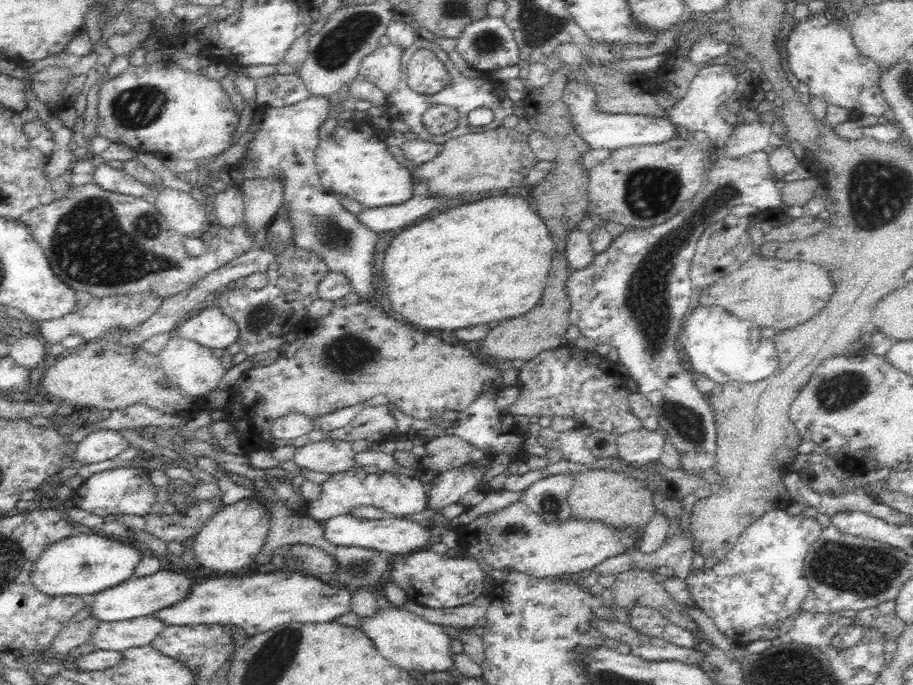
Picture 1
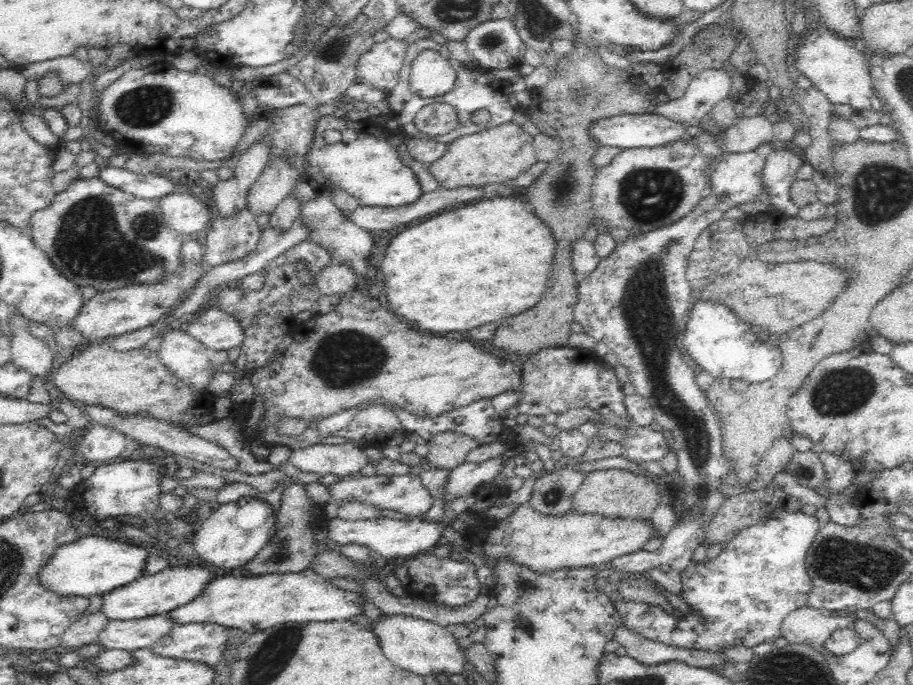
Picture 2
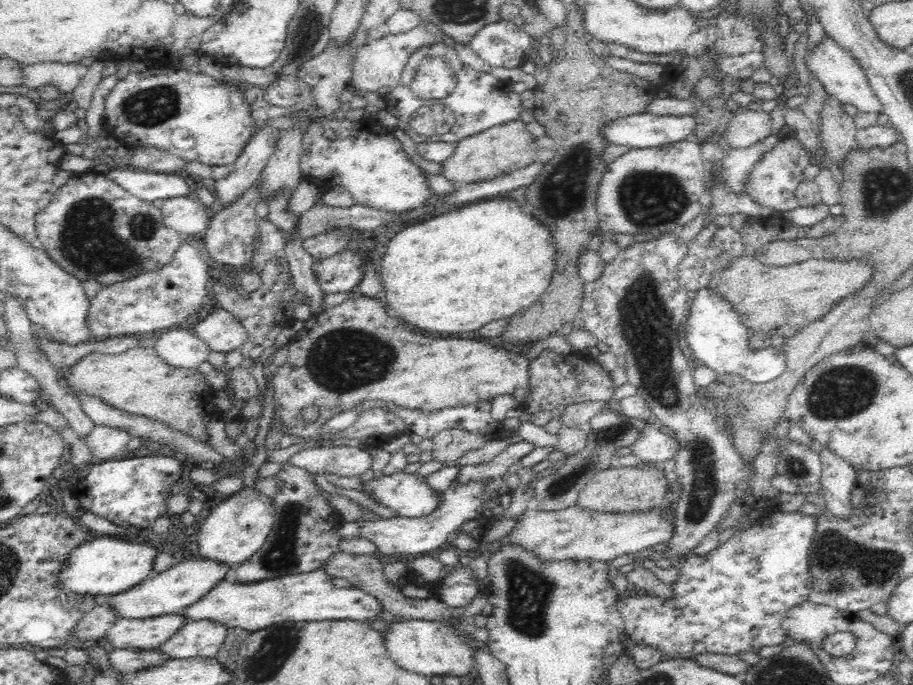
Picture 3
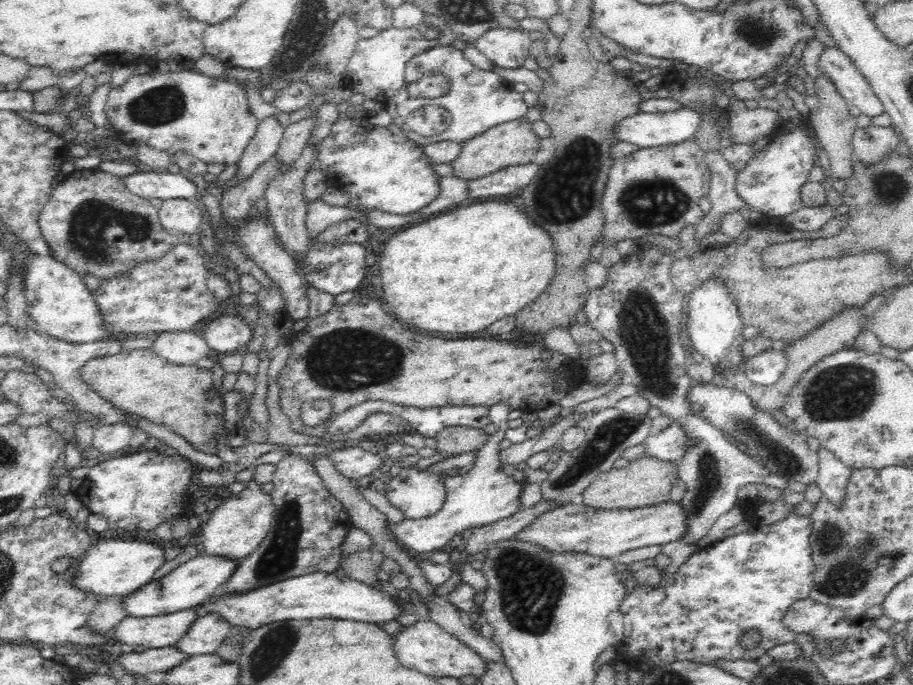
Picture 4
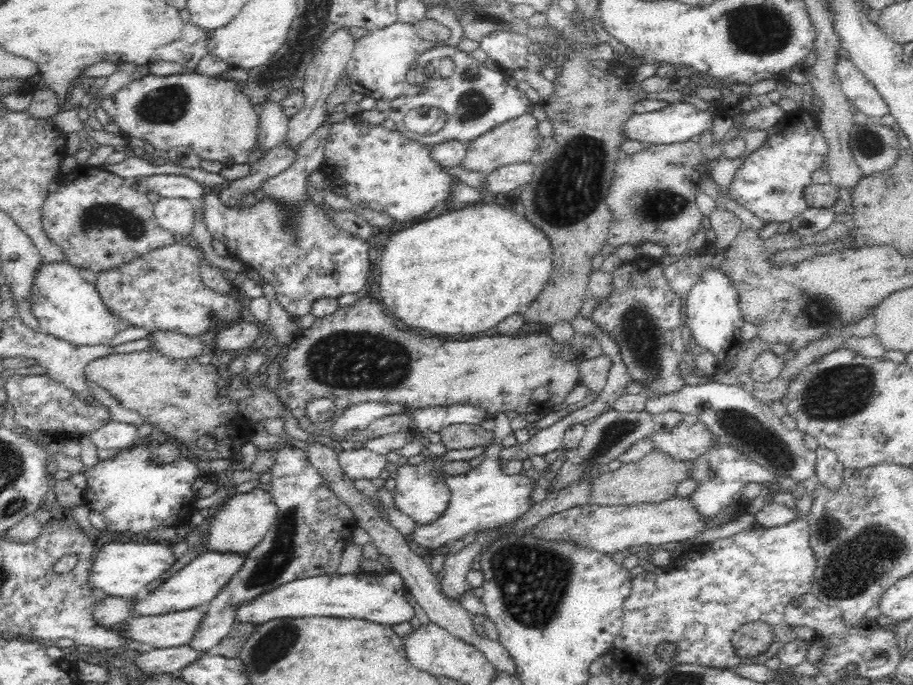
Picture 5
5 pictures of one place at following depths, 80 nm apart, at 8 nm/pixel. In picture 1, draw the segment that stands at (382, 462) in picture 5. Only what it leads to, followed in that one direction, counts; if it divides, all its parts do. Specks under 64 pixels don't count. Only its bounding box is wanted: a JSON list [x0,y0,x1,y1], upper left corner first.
[292,440,355,475]

